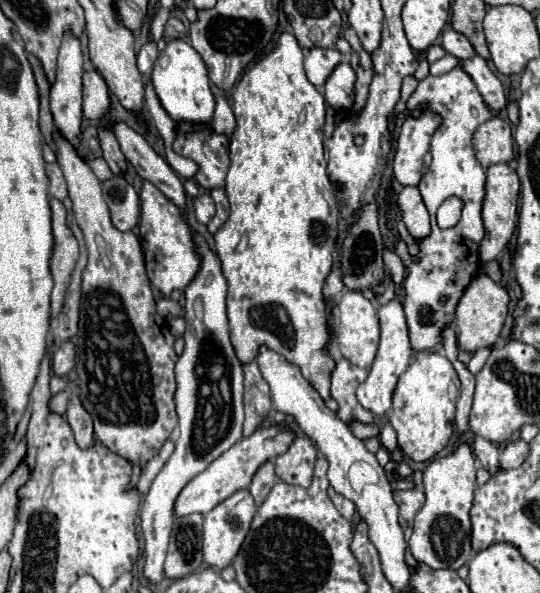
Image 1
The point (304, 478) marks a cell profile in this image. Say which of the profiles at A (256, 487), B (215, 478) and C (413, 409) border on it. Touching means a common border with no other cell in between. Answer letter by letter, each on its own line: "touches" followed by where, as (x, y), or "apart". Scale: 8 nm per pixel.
A: touches (274, 469)
B: touches (286, 448)
C: apart

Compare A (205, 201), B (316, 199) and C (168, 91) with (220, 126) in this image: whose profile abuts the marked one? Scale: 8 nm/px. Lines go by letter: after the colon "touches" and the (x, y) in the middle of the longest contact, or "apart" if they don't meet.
A: apart
B: touches (233, 114)
C: touches (213, 111)

